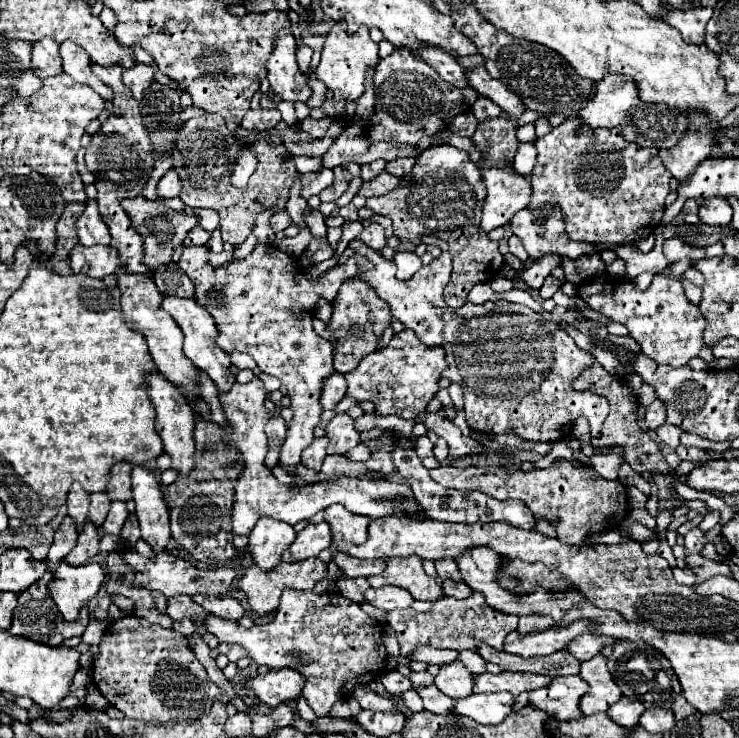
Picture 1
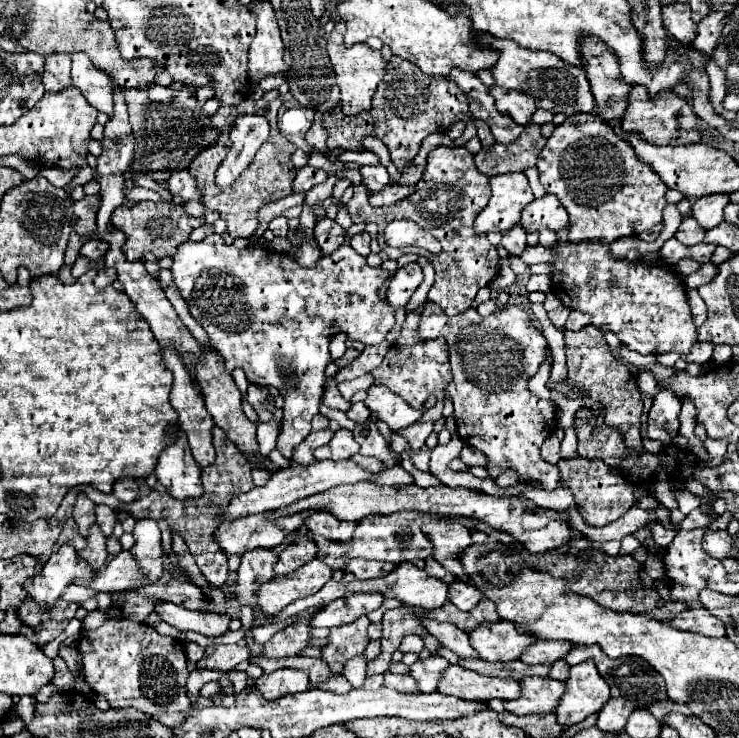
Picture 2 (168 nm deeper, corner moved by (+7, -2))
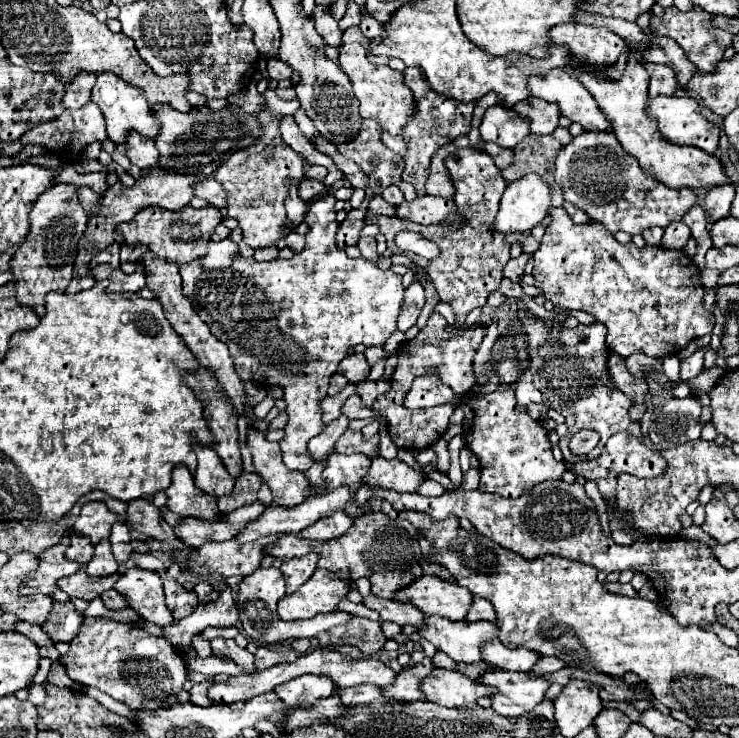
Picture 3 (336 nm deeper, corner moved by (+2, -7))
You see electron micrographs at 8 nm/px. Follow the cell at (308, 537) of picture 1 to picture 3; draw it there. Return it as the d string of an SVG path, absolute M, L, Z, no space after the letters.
M309 552L309 554L301 556L301 558L283 560L281 572L283 572L285 584L287 584L287 594L295 592L301 584L305 584L313 576L313 572L317 568L317 560L319 560L317 552Z

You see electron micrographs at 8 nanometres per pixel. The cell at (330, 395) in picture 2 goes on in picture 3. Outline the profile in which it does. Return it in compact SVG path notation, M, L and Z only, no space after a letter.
M353 394L353 396L347 398L347 402L343 404L341 412L343 412L347 418L351 418L351 420L353 420L353 418L371 418L371 416L373 416L373 410L367 408L367 406L363 406L363 402L359 400L357 394Z

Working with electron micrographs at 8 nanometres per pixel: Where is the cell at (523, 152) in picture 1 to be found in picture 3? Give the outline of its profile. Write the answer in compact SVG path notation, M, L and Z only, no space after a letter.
M549 208L549 216L551 224L547 226L547 232L541 240L541 248L533 254L535 286L539 286L545 298L555 306L563 310L583 310L605 324L607 346L615 354L627 358L633 352L643 352L653 358L665 358L679 354L691 340L711 334L715 316L703 306L705 288L701 282L701 272L693 258L689 258L683 250L667 250L651 244L637 248L633 242L619 244L599 222L573 224L565 208Z

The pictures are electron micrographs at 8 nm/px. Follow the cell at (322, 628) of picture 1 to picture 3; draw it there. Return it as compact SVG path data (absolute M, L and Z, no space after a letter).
M141 568L127 570L115 582L115 590L121 596L127 596L127 606L135 610L143 620L157 626L167 626L175 622L171 610L165 606L163 582L157 572Z

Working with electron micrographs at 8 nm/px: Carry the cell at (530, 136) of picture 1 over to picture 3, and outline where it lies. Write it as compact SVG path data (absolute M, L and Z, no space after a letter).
M491 106L483 116L479 132L487 142L495 142L501 148L515 148L529 134L529 128L527 120L517 112L505 110L503 106Z

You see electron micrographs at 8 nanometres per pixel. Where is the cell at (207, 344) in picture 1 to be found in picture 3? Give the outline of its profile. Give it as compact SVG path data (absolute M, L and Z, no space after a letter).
M247 430L247 444L253 452L253 464L265 484L273 492L273 504L283 508L293 508L307 500L309 480L303 472L291 472L281 460L279 444L265 440L263 432Z

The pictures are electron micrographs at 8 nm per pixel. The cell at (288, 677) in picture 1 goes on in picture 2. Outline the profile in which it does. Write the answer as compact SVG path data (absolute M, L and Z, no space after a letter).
M278 669L274 673L264 673L256 679L258 691L270 701L280 699L282 695L306 691L308 683L308 671L298 669Z

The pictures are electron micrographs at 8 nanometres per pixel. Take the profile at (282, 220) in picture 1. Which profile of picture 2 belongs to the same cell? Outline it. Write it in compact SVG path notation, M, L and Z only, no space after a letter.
M282 215L282 217L276 217L274 221L268 223L268 229L274 231L274 235L280 235L280 237L286 237L288 233L288 219Z

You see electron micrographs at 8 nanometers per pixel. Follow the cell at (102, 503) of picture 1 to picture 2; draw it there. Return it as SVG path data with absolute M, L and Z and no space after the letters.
M96 505L96 525L102 529L102 533L104 533L106 537L112 535L114 523L116 523L114 511L112 511L110 507L106 507L106 505Z

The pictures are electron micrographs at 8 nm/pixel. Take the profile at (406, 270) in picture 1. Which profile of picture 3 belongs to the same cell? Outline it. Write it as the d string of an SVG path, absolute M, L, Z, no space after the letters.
M413 282L407 290L405 290L405 298L403 298L403 310L399 314L399 324L397 328L407 332L411 326L417 324L417 318L421 314L421 308L425 304L425 292L423 286L419 282Z

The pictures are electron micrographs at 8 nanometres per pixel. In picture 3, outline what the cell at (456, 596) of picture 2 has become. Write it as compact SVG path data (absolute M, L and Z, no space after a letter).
M475 598L473 608L467 614L467 620L487 620L487 622L495 624L495 610L491 608L491 604L487 600Z

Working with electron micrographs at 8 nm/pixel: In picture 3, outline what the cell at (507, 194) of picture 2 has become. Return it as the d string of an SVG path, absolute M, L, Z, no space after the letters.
M527 174L509 182L501 198L501 208L495 220L497 232L529 232L549 212L551 186L535 174Z

